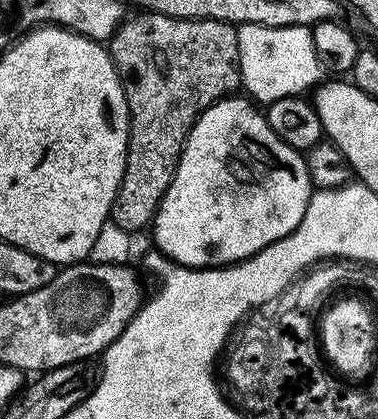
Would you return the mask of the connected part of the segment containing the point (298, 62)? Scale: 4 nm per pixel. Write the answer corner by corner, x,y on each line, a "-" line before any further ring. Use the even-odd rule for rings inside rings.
238,26
237,32
240,82
244,90
246,86
247,95
255,99
273,100
283,97
284,92
306,92
302,90
311,89
310,62
312,66
315,61
311,27

